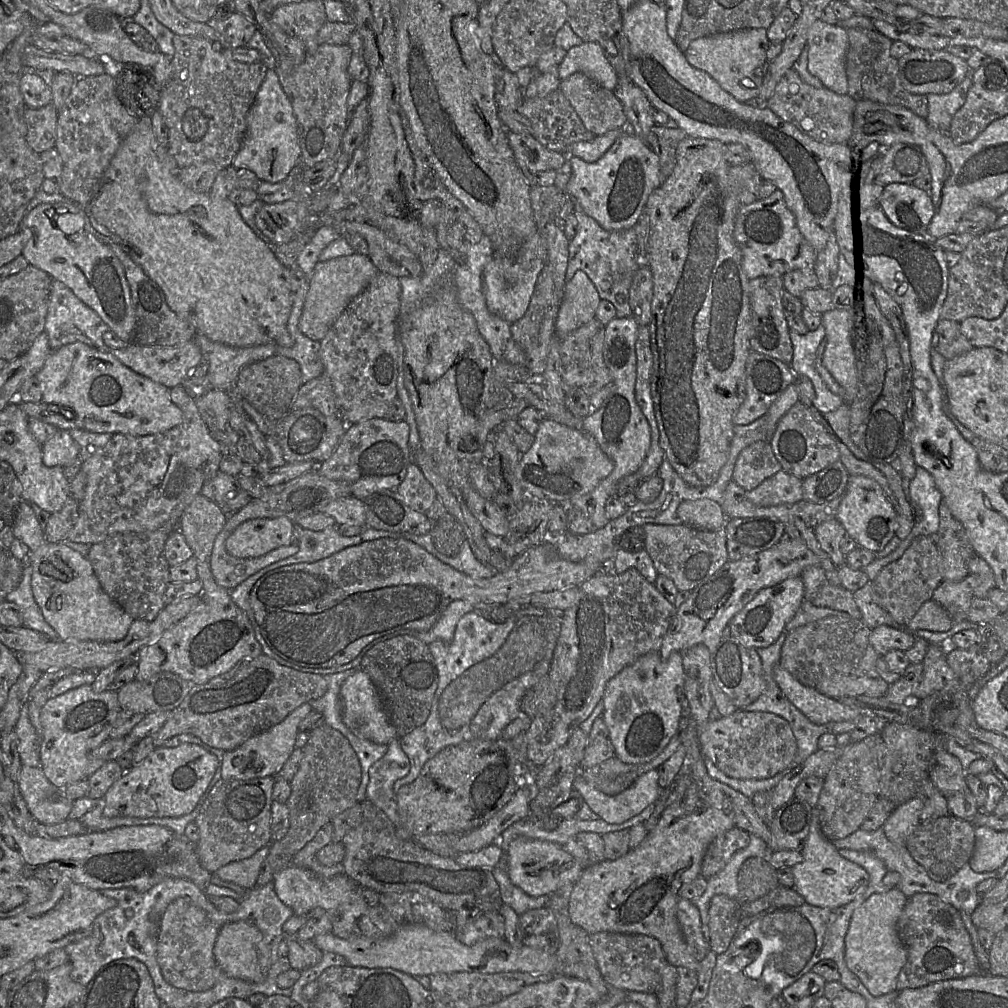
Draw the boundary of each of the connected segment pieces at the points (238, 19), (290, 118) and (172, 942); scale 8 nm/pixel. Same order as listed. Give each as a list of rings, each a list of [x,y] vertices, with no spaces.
[[[231,12],[226,18],[210,21],[217,32],[223,48],[240,48],[248,44],[257,27],[237,12]]]
[[[268,69],[246,115],[246,130],[231,166],[252,171],[261,182],[283,181],[300,160],[297,124],[291,103],[274,69]]]
[[[179,897],[166,908],[160,922],[156,958],[164,980],[183,990],[203,992],[210,989],[221,971],[213,950],[220,927],[188,897]]]

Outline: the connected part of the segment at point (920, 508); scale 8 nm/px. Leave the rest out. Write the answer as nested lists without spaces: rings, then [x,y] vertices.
[[[917,466],[916,475],[909,485],[909,501],[913,507],[913,528],[893,552],[882,558],[874,558],[863,569],[869,580],[872,581],[882,568],[899,559],[915,538],[933,536],[938,532],[939,506],[942,500],[943,496],[933,476],[924,468]]]

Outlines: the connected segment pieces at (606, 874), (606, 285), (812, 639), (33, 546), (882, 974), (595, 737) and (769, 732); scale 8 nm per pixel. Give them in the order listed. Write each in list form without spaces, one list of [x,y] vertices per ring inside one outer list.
[[[684,798],[667,806],[657,825],[637,847],[630,849],[621,858],[604,860],[582,871],[570,895],[571,921],[588,934],[614,932],[652,936],[661,943],[669,964],[698,972],[700,961],[690,953],[677,919],[679,890],[684,884],[692,882],[700,875],[702,860],[710,843],[719,834],[734,826],[733,819],[729,815],[710,806],[703,805],[703,808],[688,811]]]
[[[570,195],[568,197],[575,205],[575,214],[578,217],[579,224],[576,235],[569,240],[566,283],[572,279],[576,271],[582,270],[593,282],[598,293],[599,289],[603,289],[604,291],[609,291],[610,294],[616,295],[618,303],[614,303],[614,305],[617,318],[631,316],[629,290],[633,276],[641,266],[641,254],[638,250],[635,228],[622,231],[605,230],[581,209],[575,198]]]
[[[828,616],[810,622],[787,633],[780,652],[780,665],[803,685],[835,699],[860,695],[885,696],[889,684],[880,677],[876,670],[876,660],[880,656],[870,644],[870,633],[871,629],[862,620]]]
[[[21,502],[10,525],[15,538],[25,543],[30,551],[35,551],[44,542],[44,529],[42,529],[34,510],[25,502]]]
[[[896,887],[874,893],[853,912],[850,920],[845,936],[845,962],[875,997],[896,989],[898,975],[907,961],[908,953],[897,931],[897,922],[906,902],[907,897]]]
[[[602,716],[596,718],[589,733],[579,771],[593,767],[614,756],[609,730]]]
[[[737,709],[734,713],[732,713],[729,716],[722,716],[717,720],[709,719],[708,722],[704,725],[704,727],[700,728],[699,742],[704,757],[709,758],[712,761],[712,763],[727,776],[736,779],[766,779],[773,777],[777,773],[780,773],[781,771],[789,768],[792,765],[795,755],[797,753],[796,739],[792,733],[792,729],[789,723],[782,717],[771,712],[755,712],[755,711],[745,711]]]

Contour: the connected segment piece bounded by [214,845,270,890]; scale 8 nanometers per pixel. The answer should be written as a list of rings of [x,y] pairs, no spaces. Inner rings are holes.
[[[270,845],[259,849],[251,857],[230,862],[214,873],[222,880],[235,883],[246,890],[254,888],[265,859],[270,851]]]

